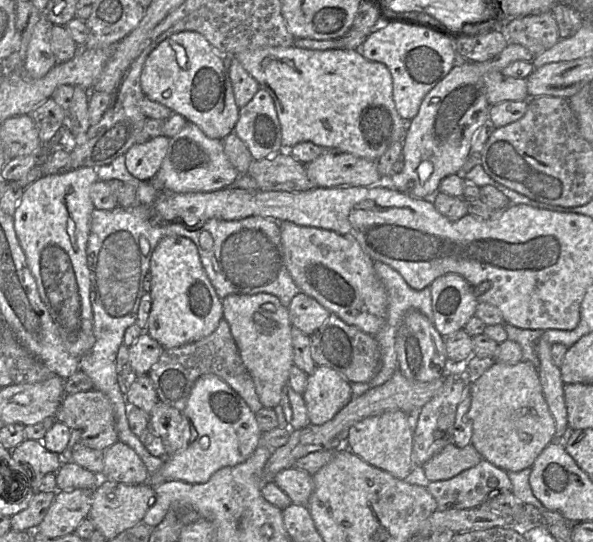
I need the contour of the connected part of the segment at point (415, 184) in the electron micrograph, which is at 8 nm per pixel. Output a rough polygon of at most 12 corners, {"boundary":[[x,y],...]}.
{"boundary":[[509,42],[458,59],[403,139],[404,167],[380,186],[431,198],[489,116],[483,75],[533,61]]}

